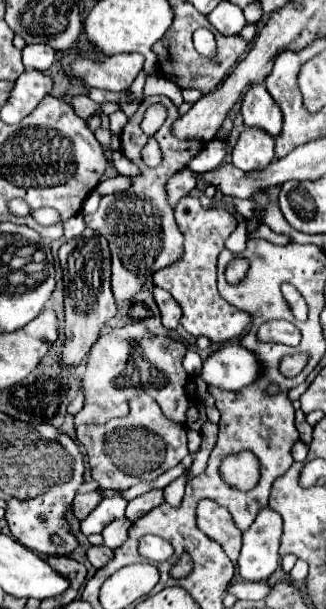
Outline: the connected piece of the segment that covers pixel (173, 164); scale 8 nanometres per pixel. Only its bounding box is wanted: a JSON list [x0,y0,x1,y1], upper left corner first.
[85,97,203,303]

